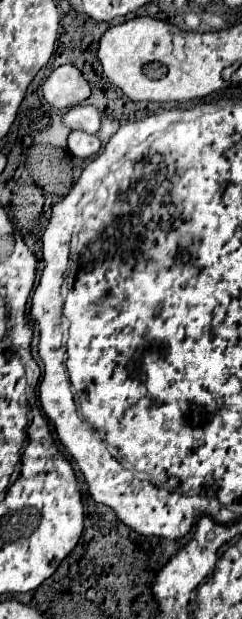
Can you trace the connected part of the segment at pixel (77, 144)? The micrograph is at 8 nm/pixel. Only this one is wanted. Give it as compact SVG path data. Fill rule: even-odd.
M71 131L67 147L75 157L87 159L87 157L93 157L93 155L99 153L101 143L99 143L97 135L89 135L85 131Z

